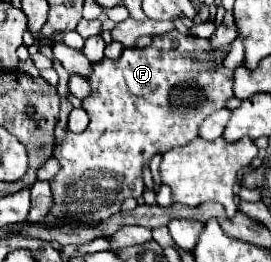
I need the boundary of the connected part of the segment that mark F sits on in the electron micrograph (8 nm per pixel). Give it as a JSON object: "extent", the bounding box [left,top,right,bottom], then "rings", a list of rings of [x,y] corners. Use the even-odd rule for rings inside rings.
{"extent":[48,31,234,227],"rings":[[[170,31],[164,35],[156,35],[146,49],[124,49],[120,59],[108,59],[92,65],[90,75],[90,95],[82,99],[82,109],[90,117],[90,125],[82,133],[68,130],[66,139],[56,143],[52,157],[60,163],[60,173],[50,179],[50,189],[54,195],[54,205],[48,211],[48,223],[56,225],[58,219],[70,219],[70,223],[82,223],[86,227],[94,227],[100,221],[112,217],[120,211],[120,205],[126,197],[138,199],[144,191],[142,181],[142,165],[146,165],[156,153],[170,151],[174,147],[182,147],[198,135],[198,125],[214,113],[222,109],[224,103],[232,97],[232,81],[234,73],[224,65],[210,69],[210,63],[220,53],[208,51],[208,39],[196,39],[190,35],[182,35],[178,31]],[[86,173],[116,173],[116,175],[86,175]]]}

